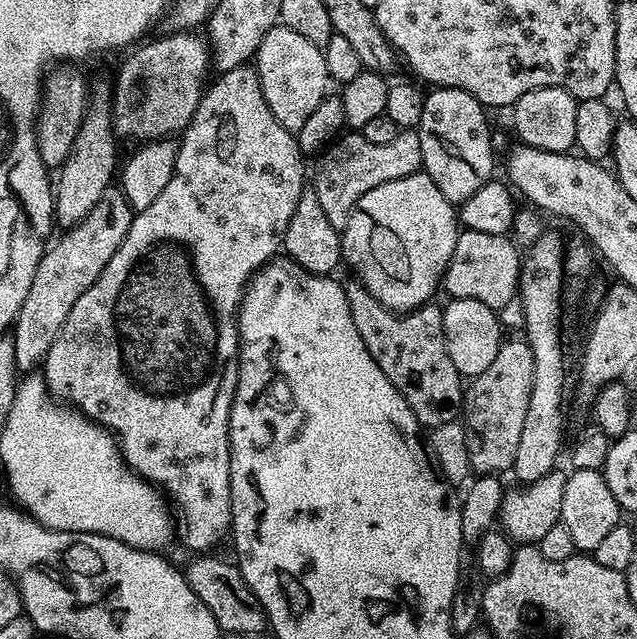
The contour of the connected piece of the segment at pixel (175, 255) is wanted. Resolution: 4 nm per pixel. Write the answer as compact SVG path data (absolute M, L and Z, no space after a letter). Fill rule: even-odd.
M240 66L229 70L228 72L219 72L216 75L216 80L206 85L203 97L199 100L197 110L193 114L190 124L183 129L181 133L181 141L179 145L179 154L175 159L175 169L173 170L173 178L169 178L169 183L165 186L165 190L161 190L161 194L157 194L157 198L153 198L153 202L148 208L142 209L132 219L131 229L129 234L125 236L121 242L121 246L117 250L117 254L113 254L113 258L109 258L109 262L105 266L105 270L101 270L101 274L97 278L97 282L93 282L93 286L89 286L89 290L85 290L85 294L81 294L81 298L77 298L77 303L73 306L73 310L69 310L69 318L65 318L65 326L61 326L61 330L57 334L57 338L53 342L53 346L47 351L47 359L42 367L41 374L47 382L47 390L52 396L63 402L70 402L74 407L78 408L84 416L91 417L97 424L102 424L103 427L111 429L115 433L122 449L123 458L127 461L127 465L131 467L145 480L151 481L152 484L158 486L170 499L173 501L174 507L179 507L177 520L183 523L183 540L192 548L192 553L207 554L215 548L223 539L228 539L231 532L231 443L229 442L229 418L231 417L231 407L233 406L233 398L235 397L235 387L239 381L239 303L243 300L243 289L247 287L248 280L259 271L260 268L266 265L267 261L276 255L275 251L280 251L281 241L284 232L289 226L289 218L293 216L293 206L297 206L297 198L305 190L305 176L303 180L303 161L305 156L299 151L299 144L296 137L289 130L285 130L285 126L281 126L281 122L277 122L277 118L273 118L273 110L269 110L269 106L265 102L265 94L261 90L261 82L259 76L255 73L254 67Z

